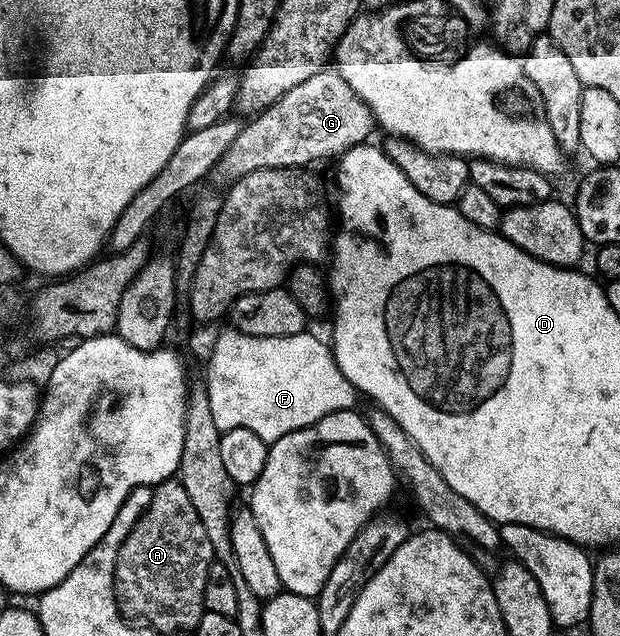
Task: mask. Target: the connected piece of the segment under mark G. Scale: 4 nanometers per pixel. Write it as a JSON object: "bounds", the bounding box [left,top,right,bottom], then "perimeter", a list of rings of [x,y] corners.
{"bounds":[218,70,377,181],"perimeter":[[[322,70],[294,86],[294,90],[286,90],[282,98],[247,123],[218,162],[218,172],[220,168],[225,181],[242,178],[256,168],[304,168],[315,160],[339,158],[346,150],[365,143],[372,128],[377,127],[370,106],[335,70]]]}

